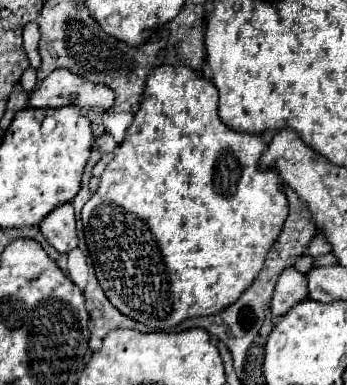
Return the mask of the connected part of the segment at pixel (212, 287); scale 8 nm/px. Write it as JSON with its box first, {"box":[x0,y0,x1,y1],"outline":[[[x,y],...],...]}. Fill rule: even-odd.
{"box":[81,65,287,329],"outline":[[[161,65],[151,69],[143,93],[143,101],[139,105],[139,111],[133,117],[131,127],[125,133],[125,139],[117,145],[115,157],[105,167],[97,191],[91,195],[91,199],[85,203],[81,211],[83,231],[85,231],[85,243],[91,253],[91,261],[95,267],[95,277],[105,291],[107,299],[127,317],[147,325],[149,329],[171,329],[179,325],[187,317],[217,313],[217,309],[225,309],[225,305],[231,305],[237,301],[241,291],[245,291],[253,277],[261,271],[261,265],[265,261],[265,255],[273,241],[277,239],[277,233],[281,231],[281,221],[285,221],[287,213],[287,201],[285,193],[281,189],[279,173],[275,169],[261,169],[259,159],[265,153],[267,143],[261,135],[255,133],[239,133],[231,127],[227,127],[219,115],[217,115],[217,89],[213,81],[205,79],[191,67],[179,67],[179,65]]]}

